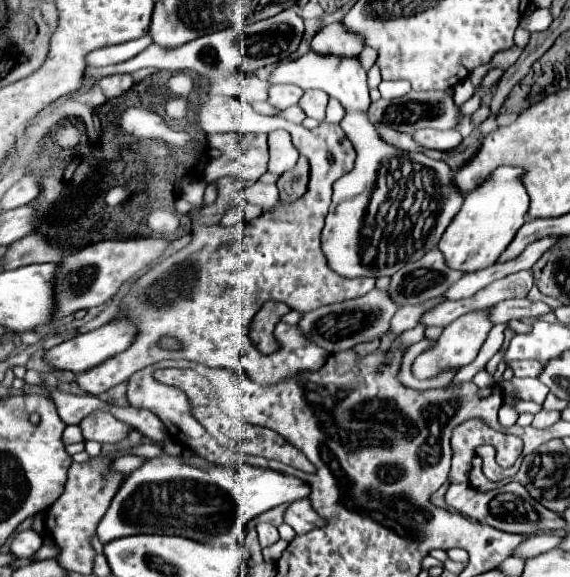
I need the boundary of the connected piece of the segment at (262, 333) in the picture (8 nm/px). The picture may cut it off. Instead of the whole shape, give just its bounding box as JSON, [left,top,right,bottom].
[249,303,289,355]

